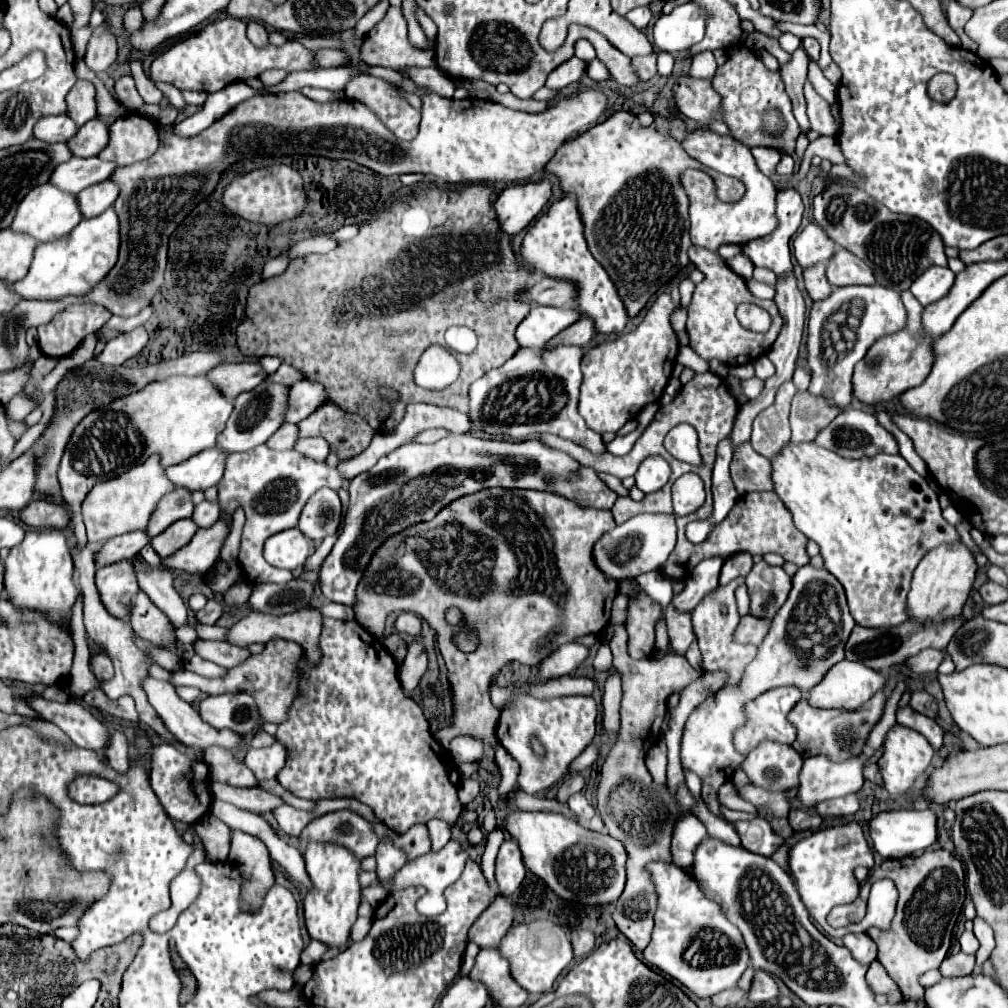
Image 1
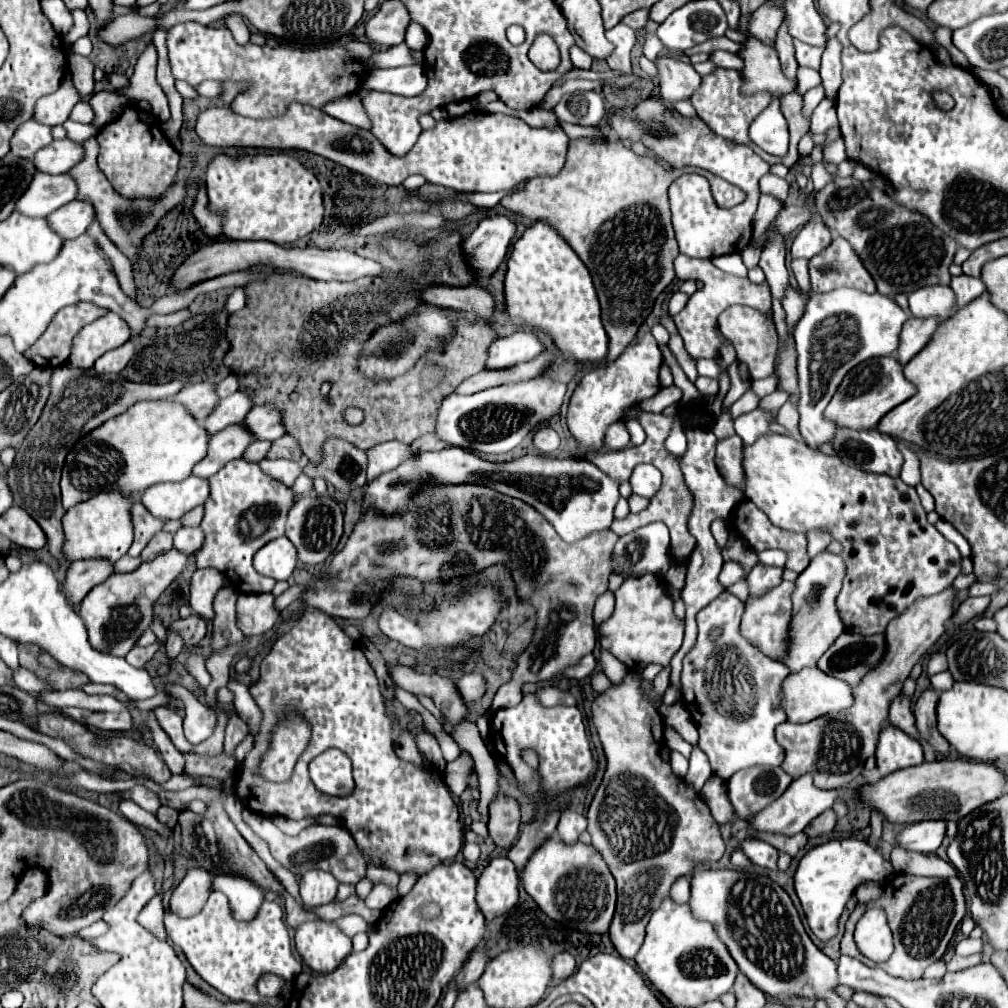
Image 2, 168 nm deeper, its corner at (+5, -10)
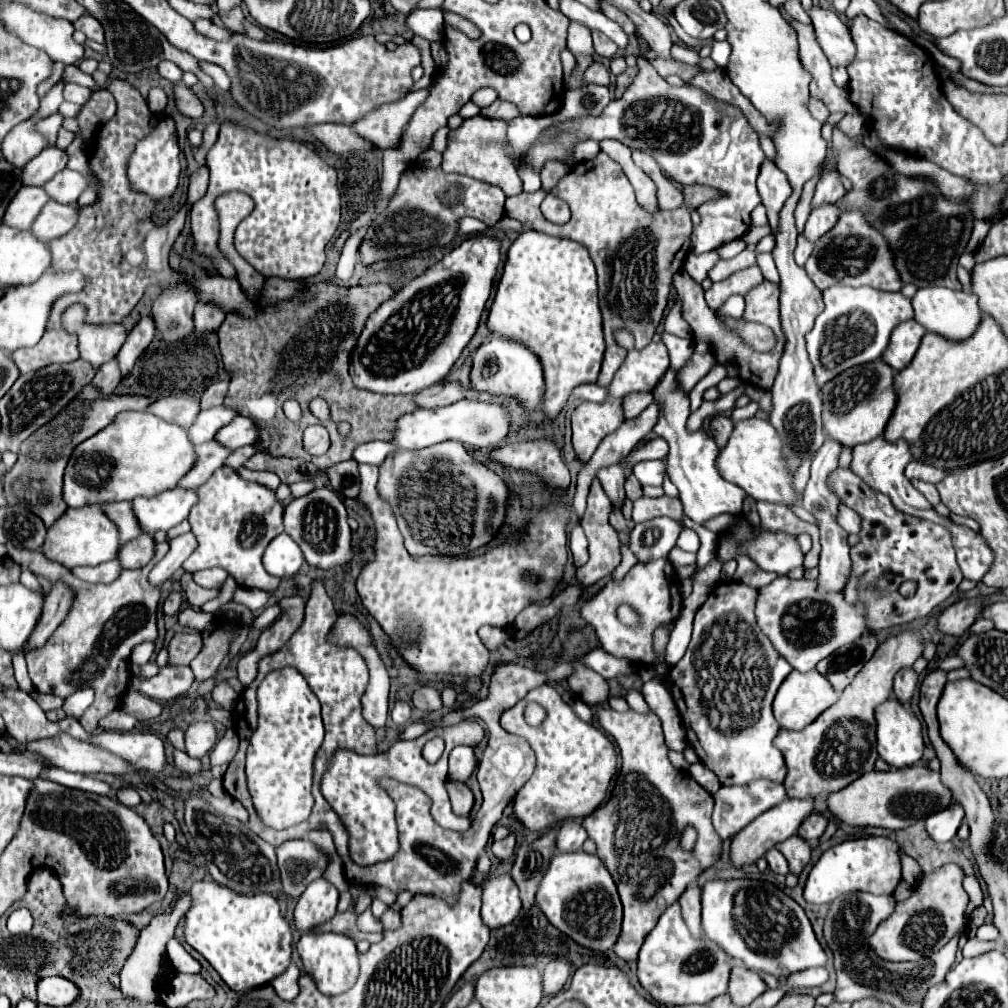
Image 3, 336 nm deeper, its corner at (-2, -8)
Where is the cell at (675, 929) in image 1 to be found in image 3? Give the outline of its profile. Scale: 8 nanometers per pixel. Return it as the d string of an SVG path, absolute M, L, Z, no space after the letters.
M676 901L659 918L657 926L647 934L639 958L637 978L641 986L659 1004L707 1004L715 996L727 992L729 982L729 956L713 942L695 940L681 918L681 906Z

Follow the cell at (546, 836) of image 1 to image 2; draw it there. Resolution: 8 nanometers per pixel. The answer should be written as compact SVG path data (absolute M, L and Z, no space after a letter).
M550 836L522 868L522 884L536 904L556 922L580 932L606 932L616 908L616 880L594 846L562 844L558 836Z

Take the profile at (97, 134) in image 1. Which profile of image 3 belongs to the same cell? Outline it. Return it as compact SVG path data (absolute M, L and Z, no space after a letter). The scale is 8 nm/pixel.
M45 148L21 170L21 182L25 186L43 186L55 176L55 172L67 166L67 154L59 148Z

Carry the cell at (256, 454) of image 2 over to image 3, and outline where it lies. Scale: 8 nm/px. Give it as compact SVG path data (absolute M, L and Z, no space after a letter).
M253 446L237 448L237 450L233 450L233 452L229 454L229 460L225 460L225 466L229 466L229 468L241 468L243 462L245 462L249 456L253 456L255 452L257 452L257 450L255 450Z

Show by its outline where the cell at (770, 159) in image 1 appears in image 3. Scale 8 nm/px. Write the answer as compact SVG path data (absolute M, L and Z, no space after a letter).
M767 158L761 164L761 174L757 178L757 190L759 196L763 198L763 206L767 208L767 218L773 228L773 234L777 232L777 222L779 222L779 210L783 208L785 200L791 194L791 186L785 178L785 174Z

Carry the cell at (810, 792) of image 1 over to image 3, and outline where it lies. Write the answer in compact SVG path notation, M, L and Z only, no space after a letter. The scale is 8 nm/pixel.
M787 798L785 802L773 806L771 810L765 810L761 816L757 816L753 822L749 822L737 836L733 836L731 840L731 848L729 848L729 862L733 868L743 868L745 864L753 864L755 860L763 858L765 852L769 848L773 848L775 844L787 840L789 836L797 834L799 824L813 812L813 798L805 798L805 800L797 800L797 798Z

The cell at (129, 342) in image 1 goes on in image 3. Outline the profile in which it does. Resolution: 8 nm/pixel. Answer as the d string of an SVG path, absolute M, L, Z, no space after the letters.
M111 360L111 362L103 364L97 370L97 374L95 374L95 378L93 378L91 384L97 388L97 392L101 396L109 396L117 388L119 380L121 380L121 372L117 368L117 360Z

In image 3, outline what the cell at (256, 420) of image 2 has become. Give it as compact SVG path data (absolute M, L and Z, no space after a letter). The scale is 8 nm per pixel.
M235 416L229 424L225 424L217 434L217 442L221 442L221 446L231 446L231 450L239 448L239 446L247 446L253 444L257 440L259 432L257 426L251 418L247 416Z

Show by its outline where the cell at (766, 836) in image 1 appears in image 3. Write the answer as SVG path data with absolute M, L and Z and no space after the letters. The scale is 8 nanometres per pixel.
M771 848L771 850L765 854L765 860L769 862L769 868L771 868L775 874L787 874L787 872L789 872L787 862L785 862L785 856L783 856L777 848Z

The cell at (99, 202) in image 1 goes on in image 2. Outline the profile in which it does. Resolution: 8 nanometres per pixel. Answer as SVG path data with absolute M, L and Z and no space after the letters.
M74 200L58 208L58 212L52 212L48 216L48 222L64 240L68 240L68 238L82 236L86 228L94 222L94 218L96 218L96 212L90 202Z

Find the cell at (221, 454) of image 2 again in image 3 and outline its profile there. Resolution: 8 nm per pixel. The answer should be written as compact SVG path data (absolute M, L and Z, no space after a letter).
M215 440L205 442L201 446L197 446L197 462L193 464L193 470L189 470L189 474L185 474L185 478L181 478L181 482L177 486L189 490L189 488L199 488L203 482L207 482L207 478L223 466L225 458L229 456L229 448L217 444Z

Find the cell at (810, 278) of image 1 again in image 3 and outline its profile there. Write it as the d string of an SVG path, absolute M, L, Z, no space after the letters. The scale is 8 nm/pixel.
M799 234L799 238L797 238L797 248L795 248L795 262L797 262L799 266L803 266L803 264L807 262L807 258L809 258L811 250L813 250L813 244L811 244L809 240L805 240L803 234Z

